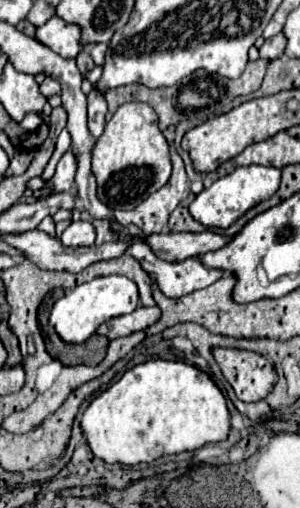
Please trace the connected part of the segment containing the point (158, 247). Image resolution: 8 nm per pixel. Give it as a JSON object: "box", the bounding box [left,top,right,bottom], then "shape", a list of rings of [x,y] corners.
{"box":[148,230,232,262],"shape":[[[210,230],[202,234],[172,232],[172,234],[150,234],[148,236],[148,244],[152,246],[154,254],[166,262],[182,262],[186,258],[204,256],[206,252],[226,246],[230,240],[232,240],[230,236],[222,236]]]}

